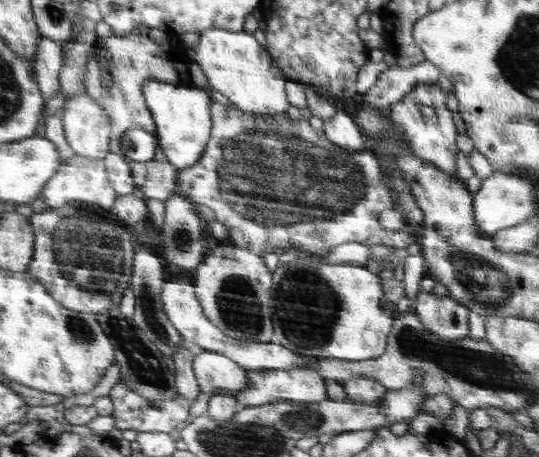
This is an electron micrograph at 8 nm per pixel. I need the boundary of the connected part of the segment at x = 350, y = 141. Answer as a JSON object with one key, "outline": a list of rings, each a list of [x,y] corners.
{"outline":[[[338,109],[334,117],[323,121],[324,137],[344,152],[360,153],[368,141],[355,120],[344,110]]]}

